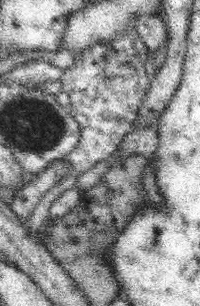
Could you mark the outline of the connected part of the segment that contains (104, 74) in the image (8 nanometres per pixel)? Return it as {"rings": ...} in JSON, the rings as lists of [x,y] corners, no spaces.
{"rings":[[[136,30],[116,35],[108,43],[98,43],[84,53],[74,53],[74,64],[64,69],[60,79],[62,89],[70,96],[69,114],[80,130],[80,139],[74,149],[64,157],[69,163],[70,173],[50,191],[44,194],[36,209],[29,215],[27,235],[39,234],[50,219],[52,203],[74,187],[75,179],[96,163],[109,158],[119,148],[126,133],[130,133],[138,108],[150,87],[150,74],[144,70],[144,62],[151,57],[143,46]]]}

